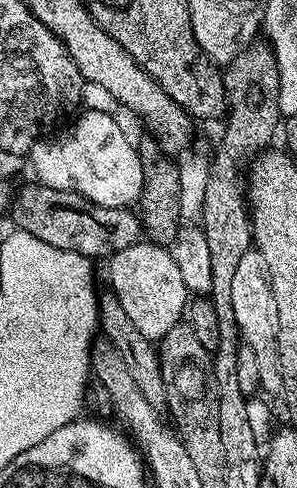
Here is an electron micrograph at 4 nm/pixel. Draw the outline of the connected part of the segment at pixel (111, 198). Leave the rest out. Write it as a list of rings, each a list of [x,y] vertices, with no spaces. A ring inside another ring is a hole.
[[[87,109],[75,119],[68,129],[61,130],[56,137],[44,135],[33,143],[29,162],[35,172],[34,180],[61,191],[80,193],[85,199],[106,209],[130,206],[138,198],[142,187],[141,159],[133,147],[132,138],[127,138],[126,131],[110,113]]]

